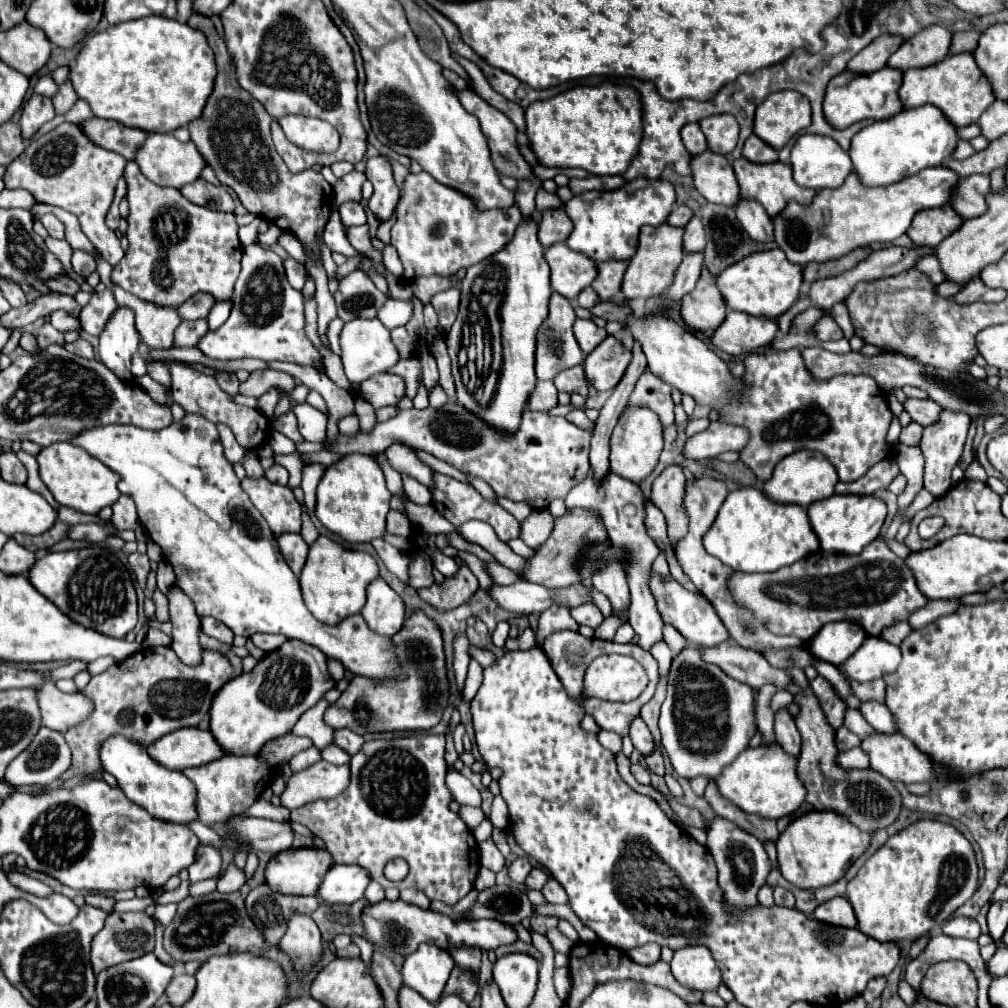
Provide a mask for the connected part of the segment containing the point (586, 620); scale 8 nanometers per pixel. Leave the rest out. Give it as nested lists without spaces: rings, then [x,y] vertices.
[[[583,603],[583,605],[579,605],[579,607],[575,607],[573,611],[571,611],[571,615],[575,617],[575,621],[579,623],[579,625],[589,625],[589,627],[599,627],[601,623],[603,623],[603,613],[601,613],[601,609],[597,607],[597,605],[593,605],[593,603]]]

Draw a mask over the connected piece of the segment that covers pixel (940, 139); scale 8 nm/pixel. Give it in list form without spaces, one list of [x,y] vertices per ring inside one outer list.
[[[923,105],[911,111],[899,111],[897,115],[873,121],[863,127],[853,139],[849,147],[849,157],[853,161],[853,169],[859,181],[867,187],[891,185],[907,175],[915,175],[927,167],[941,165],[949,159],[951,151],[957,143],[957,131],[935,111],[931,105]]]

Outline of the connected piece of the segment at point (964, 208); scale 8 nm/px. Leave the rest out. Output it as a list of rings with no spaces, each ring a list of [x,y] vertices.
[[[969,175],[963,177],[953,195],[953,209],[963,217],[979,217],[987,211],[985,195],[991,191],[989,175]]]

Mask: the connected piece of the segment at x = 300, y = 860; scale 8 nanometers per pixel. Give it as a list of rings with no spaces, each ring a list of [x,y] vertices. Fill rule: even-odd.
[[[287,849],[269,859],[265,883],[281,895],[317,895],[319,881],[323,881],[331,861],[323,849]]]

